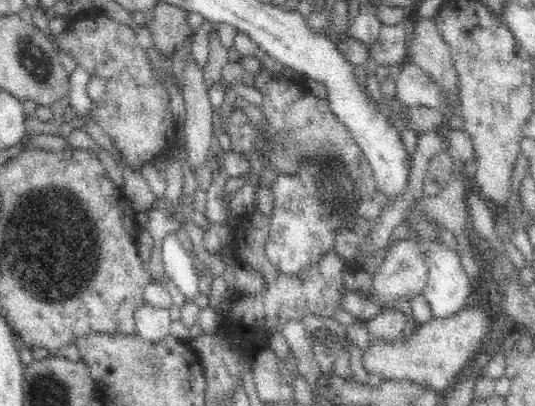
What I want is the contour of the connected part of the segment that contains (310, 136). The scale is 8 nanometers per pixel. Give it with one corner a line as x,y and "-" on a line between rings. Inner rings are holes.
260,68
252,75
252,88
258,90
262,97
260,106
256,106
262,113
262,126
252,124
248,114
242,106
234,105
230,110
230,116
226,118
222,132
230,140
230,152
236,156
250,156
252,152
259,155
259,160
264,167
270,167
277,177
290,175
296,172
299,160
302,157
327,157
336,155
347,164
349,174
357,181
360,198
366,198
376,192
376,184
372,177
370,164
364,158
363,152
352,140
346,127
336,121
330,105
325,99
317,99
311,94
307,80
303,83
284,81
282,77
275,76
268,68
-
263,140
266,150
258,150
258,142

